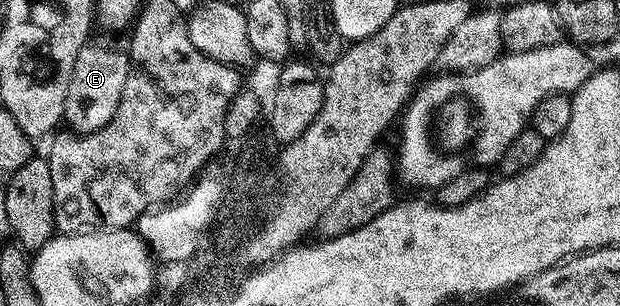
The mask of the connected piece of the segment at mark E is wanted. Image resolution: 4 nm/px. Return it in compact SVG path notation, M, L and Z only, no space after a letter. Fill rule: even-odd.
M88 46L82 48L77 54L77 62L73 62L73 78L69 78L69 94L65 94L65 110L63 111L63 120L66 127L76 134L86 134L101 130L117 114L117 106L121 102L121 90L125 90L125 78L129 60L126 55L119 52L113 52L105 48L94 48Z

